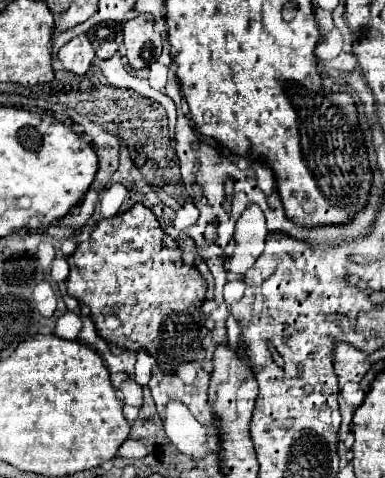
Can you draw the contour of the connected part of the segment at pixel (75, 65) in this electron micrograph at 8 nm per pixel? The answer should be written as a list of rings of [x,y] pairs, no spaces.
[[[79,35],[73,37],[67,45],[63,45],[57,53],[57,59],[61,61],[61,65],[75,73],[75,75],[85,75],[87,69],[91,67],[91,61],[95,57],[95,51],[87,39],[87,35]]]

